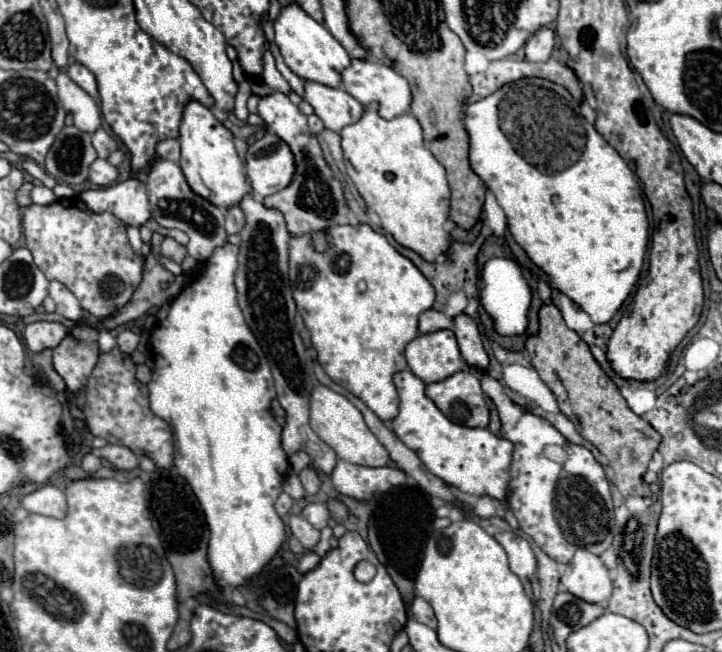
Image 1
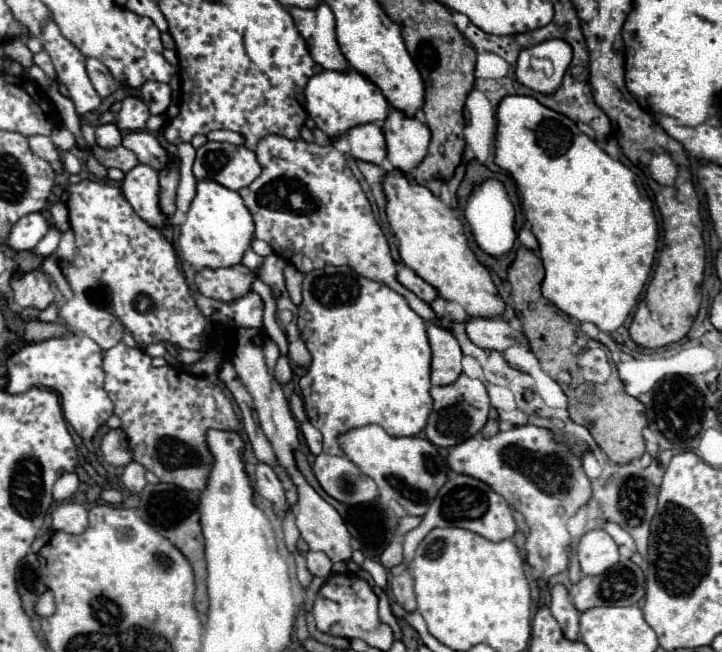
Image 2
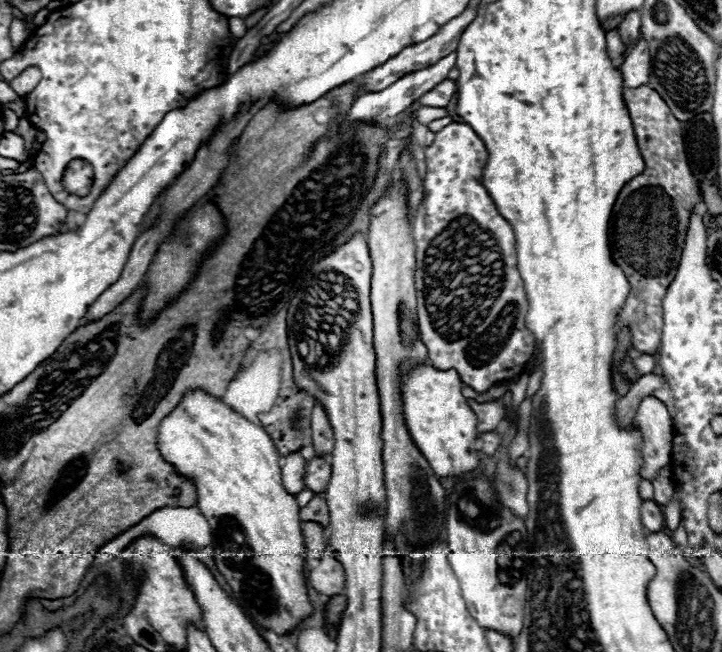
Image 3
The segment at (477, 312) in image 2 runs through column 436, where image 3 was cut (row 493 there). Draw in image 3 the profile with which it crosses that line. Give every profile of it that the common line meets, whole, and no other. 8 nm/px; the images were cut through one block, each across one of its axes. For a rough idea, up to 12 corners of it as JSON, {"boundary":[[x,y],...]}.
{"boundary":[[202,390],[160,424],[196,482],[232,600],[292,634],[312,612],[296,496],[264,428]]}

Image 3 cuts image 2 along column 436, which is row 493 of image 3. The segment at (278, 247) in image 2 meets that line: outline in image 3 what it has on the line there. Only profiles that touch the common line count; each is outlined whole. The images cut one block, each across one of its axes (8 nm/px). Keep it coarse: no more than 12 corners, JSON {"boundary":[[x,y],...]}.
{"boundary":[[326,458],[308,462],[304,482],[316,494],[326,492],[330,462]]}

